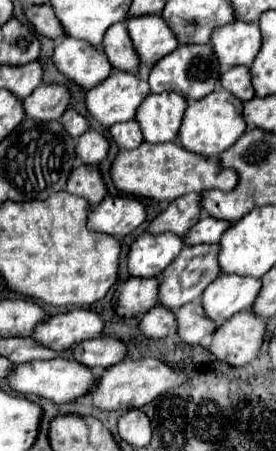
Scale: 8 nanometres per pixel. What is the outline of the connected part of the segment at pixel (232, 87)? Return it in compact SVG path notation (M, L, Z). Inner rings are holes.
M232 67L230 71L222 73L222 87L236 95L242 101L248 101L254 97L254 87L252 87L252 75L248 67Z

